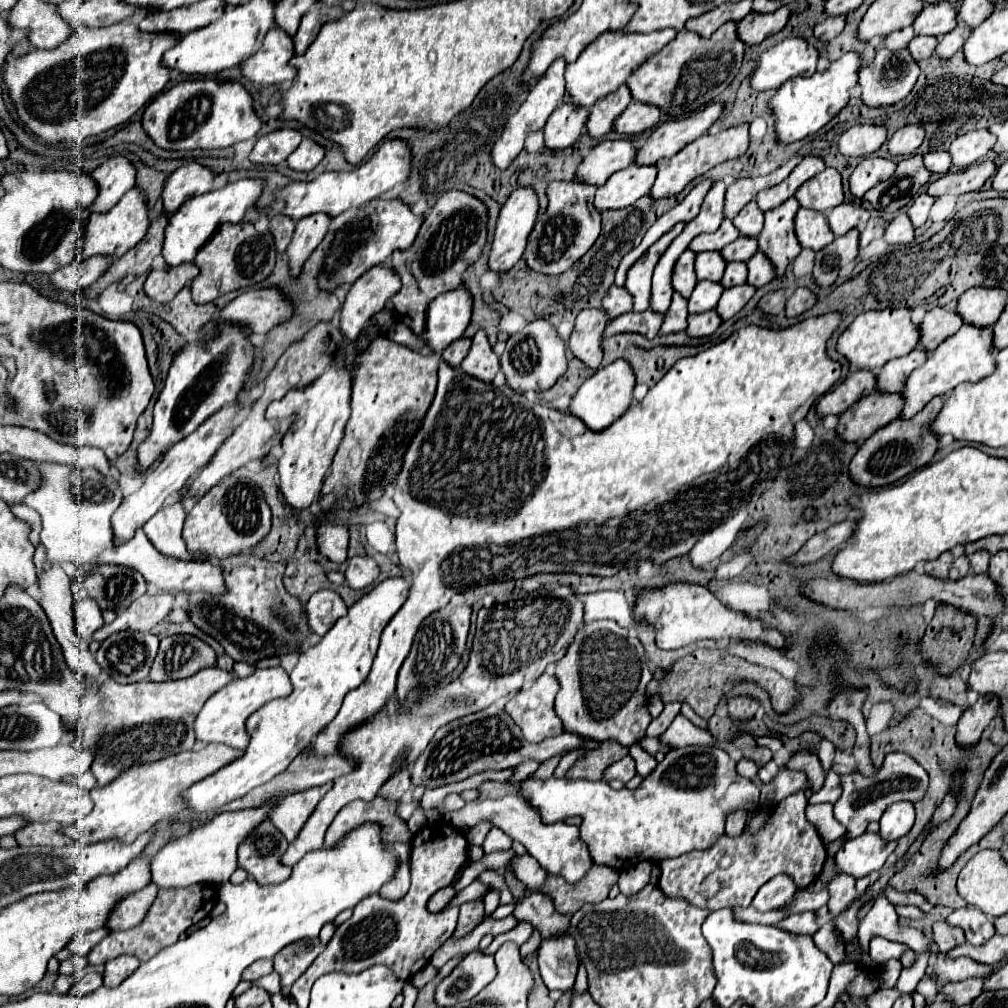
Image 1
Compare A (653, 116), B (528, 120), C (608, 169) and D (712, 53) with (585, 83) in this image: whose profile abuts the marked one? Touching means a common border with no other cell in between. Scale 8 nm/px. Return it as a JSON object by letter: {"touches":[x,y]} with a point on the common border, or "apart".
{"A":"apart","B":{"touches":[564,82]},"C":"apart","D":{"touches":[649,58]}}

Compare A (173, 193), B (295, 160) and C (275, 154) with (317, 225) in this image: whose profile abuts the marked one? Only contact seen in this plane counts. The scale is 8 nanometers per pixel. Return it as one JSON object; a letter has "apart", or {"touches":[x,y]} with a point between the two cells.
{"A":"apart","B":"apart","C":"apart"}

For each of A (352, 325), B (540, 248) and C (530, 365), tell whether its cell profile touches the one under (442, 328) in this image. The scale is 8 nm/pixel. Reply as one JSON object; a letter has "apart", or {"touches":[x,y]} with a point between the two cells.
{"A":"apart","B":"apart","C":"apart"}

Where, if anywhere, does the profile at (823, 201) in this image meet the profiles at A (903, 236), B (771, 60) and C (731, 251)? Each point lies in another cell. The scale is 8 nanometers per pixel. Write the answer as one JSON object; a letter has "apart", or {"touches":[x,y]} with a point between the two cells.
{"A":"apart","B":"apart","C":"apart"}

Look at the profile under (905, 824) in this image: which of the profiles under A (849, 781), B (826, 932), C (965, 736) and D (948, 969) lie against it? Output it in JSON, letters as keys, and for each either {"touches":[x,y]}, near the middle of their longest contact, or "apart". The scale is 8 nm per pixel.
{"A":{"touches":[894,803]},"B":"apart","C":"apart","D":"apart"}

